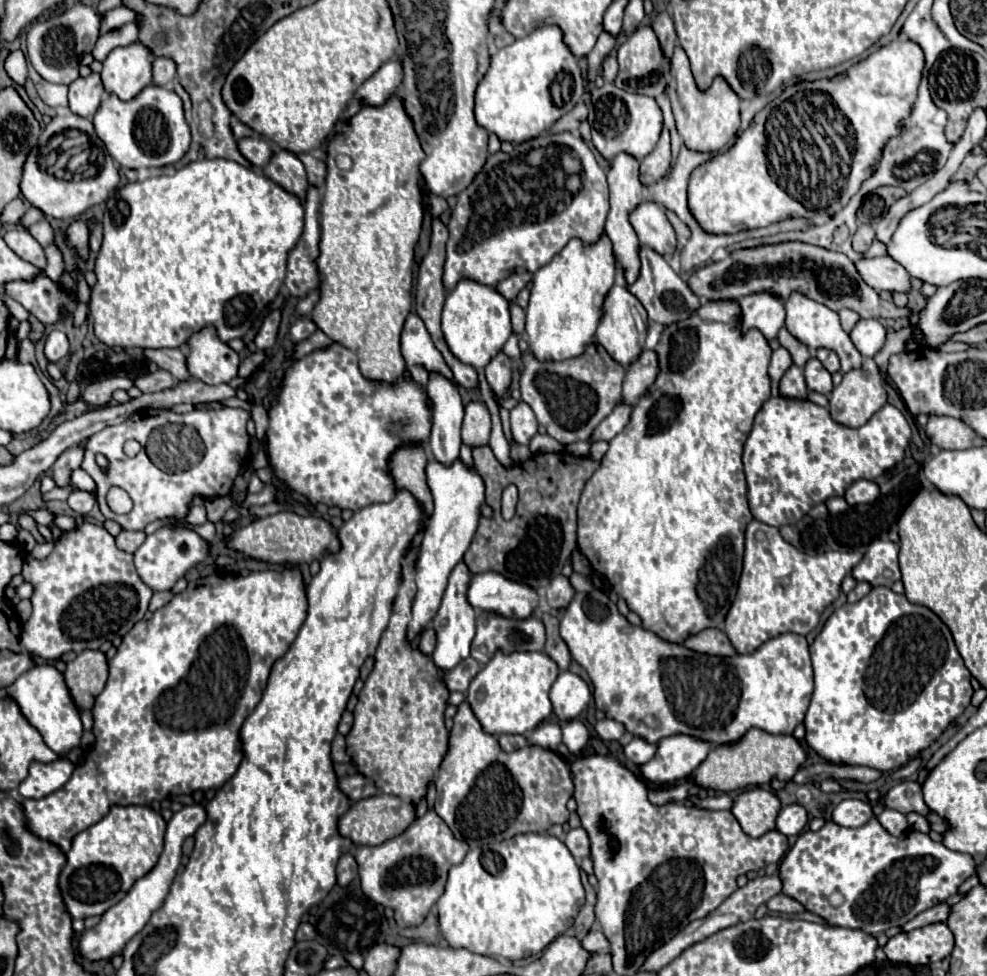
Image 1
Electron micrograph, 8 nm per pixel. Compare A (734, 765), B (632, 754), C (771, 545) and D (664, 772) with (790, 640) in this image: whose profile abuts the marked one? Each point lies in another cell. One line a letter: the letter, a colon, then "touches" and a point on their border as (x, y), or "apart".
A: touches (747, 732)
B: touches (644, 740)
C: touches (769, 639)
D: touches (686, 736)

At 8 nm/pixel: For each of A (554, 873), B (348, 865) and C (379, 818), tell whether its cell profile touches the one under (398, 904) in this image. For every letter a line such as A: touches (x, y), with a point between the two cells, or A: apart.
A: touches (446, 878)
B: touches (356, 863)
C: touches (388, 839)

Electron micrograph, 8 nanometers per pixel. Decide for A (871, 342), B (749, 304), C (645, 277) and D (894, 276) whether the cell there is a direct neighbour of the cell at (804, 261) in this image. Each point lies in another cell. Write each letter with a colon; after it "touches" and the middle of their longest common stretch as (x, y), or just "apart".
A: touches (869, 318)
B: touches (762, 290)
C: touches (691, 289)
D: touches (864, 280)

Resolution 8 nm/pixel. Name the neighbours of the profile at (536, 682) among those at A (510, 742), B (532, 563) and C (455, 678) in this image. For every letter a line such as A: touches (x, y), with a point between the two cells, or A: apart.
A: touches (511, 733)
B: apart
C: touches (472, 678)

